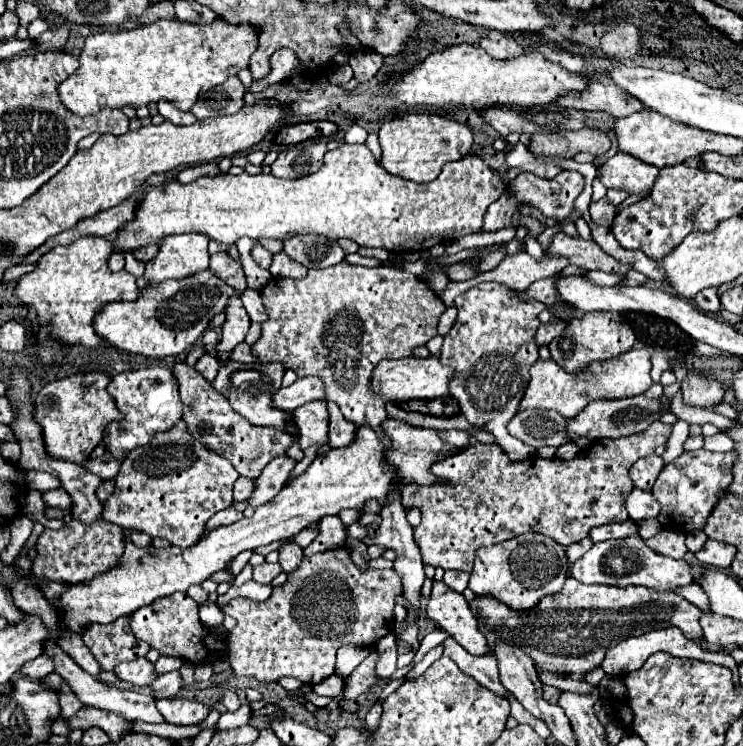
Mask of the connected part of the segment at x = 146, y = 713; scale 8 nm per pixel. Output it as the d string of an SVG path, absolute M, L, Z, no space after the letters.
M48 643L46 649L44 649L46 655L50 655L54 659L54 665L56 665L56 673L70 685L70 689L76 693L76 697L86 703L86 705L94 705L94 707L100 707L100 709L106 709L106 711L114 711L114 713L120 713L124 715L126 719L130 721L146 721L146 723L164 723L164 717L158 713L156 705L154 705L154 697L152 695L146 695L146 693L140 693L136 691L134 687L130 689L118 689L118 687L110 687L106 683L100 683L96 679L90 677L90 673L84 673L84 669L80 669L56 643Z

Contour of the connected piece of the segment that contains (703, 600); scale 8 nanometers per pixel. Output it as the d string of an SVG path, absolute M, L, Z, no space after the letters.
M684 585L684 589L676 589L678 595L684 595L690 603L698 605L704 613L710 613L710 607L708 607L708 597L706 593L700 589L700 585Z

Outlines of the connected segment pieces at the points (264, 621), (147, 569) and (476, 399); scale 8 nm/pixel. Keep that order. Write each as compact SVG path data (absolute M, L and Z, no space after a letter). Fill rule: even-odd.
M338 547L332 551L304 557L300 567L288 575L282 587L276 587L268 601L232 599L222 611L234 617L238 623L228 635L228 661L236 675L254 677L258 681L280 681L282 677L296 677L306 685L316 685L330 677L336 669L336 651L346 643L370 647L392 631L394 625L394 603L402 595L402 581L394 569L366 569L360 571L352 561L350 549Z
M394 419L384 421L380 427L390 439L388 449L382 445L382 437L374 429L360 425L352 445L330 449L328 453L318 455L318 459L302 475L294 477L272 501L260 505L252 517L244 517L228 527L212 529L204 539L186 549L174 545L168 549L140 549L128 541L120 567L112 569L112 573L100 573L100 577L92 577L92 581L82 581L70 587L58 597L56 603L52 603L52 607L60 611L64 625L68 625L72 633L84 633L84 629L92 623L110 623L124 615L130 617L136 609L152 605L162 597L168 597L176 591L188 591L190 585L200 585L210 575L226 569L226 565L238 553L290 539L326 515L338 515L342 509L362 509L370 499L376 499L378 505L384 505L392 491L402 491L402 487L410 483L446 483L432 473L432 465L460 453L462 449L444 443L434 429L412 427L410 423ZM382 463L390 465L390 469L384 469Z
M494 281L478 283L476 287L458 295L454 305L458 309L458 319L456 319L454 327L450 329L450 333L444 337L444 345L442 345L442 353L440 353L440 361L456 369L456 375L450 381L450 395L458 401L460 413L468 419L470 425L478 425L484 431L494 435L494 443L500 445L504 449L504 453L508 453L510 461L526 461L536 451L530 449L528 445L524 445L522 441L518 441L516 437L508 435L506 425L518 413L518 403L522 401L524 391L530 381L528 371L530 371L532 363L538 359L538 345L534 341L534 335L540 325L538 315L540 315L540 311L546 309L546 305L536 299L522 301L514 295L514 291L510 287L506 287L502 283L494 283Z

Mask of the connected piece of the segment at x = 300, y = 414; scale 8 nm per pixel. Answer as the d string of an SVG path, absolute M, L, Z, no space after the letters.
M310 401L292 411L296 417L296 427L300 429L302 449L310 447L312 441L328 443L328 411L326 401Z

